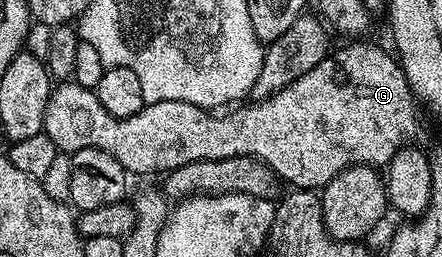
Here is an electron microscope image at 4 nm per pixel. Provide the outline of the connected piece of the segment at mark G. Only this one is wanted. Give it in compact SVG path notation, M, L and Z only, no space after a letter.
M351 41L340 51L332 50L309 73L297 77L275 95L236 106L226 113L212 113L206 107L189 105L189 101L157 101L146 104L141 113L133 113L133 117L118 119L101 105L92 88L74 81L63 81L49 97L43 134L49 136L61 153L101 149L101 153L109 153L109 157L116 159L132 176L159 177L193 161L217 161L244 155L262 161L271 168L272 176L279 178L280 175L285 182L291 183L287 185L292 188L300 191L322 189L346 167L386 168L393 155L404 144L414 144L415 138L423 131L423 119L419 116L421 104L415 98L398 58L375 43L363 42L367 41Z

